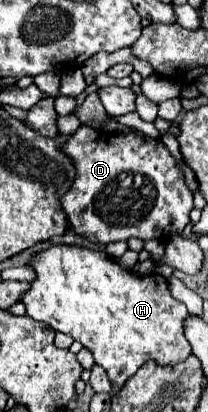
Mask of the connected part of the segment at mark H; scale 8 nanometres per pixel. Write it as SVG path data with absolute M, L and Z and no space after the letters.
M51 244L47 250L33 254L29 266L35 270L35 280L21 296L27 316L45 322L55 332L63 332L73 336L73 340L79 340L87 350L93 352L95 362L107 370L107 376L115 388L121 388L147 360L157 360L159 364L177 364L191 354L191 346L183 330L183 322L187 320L189 312L183 302L171 296L165 276L137 276L131 270L121 268L105 250L89 250L71 244Z

